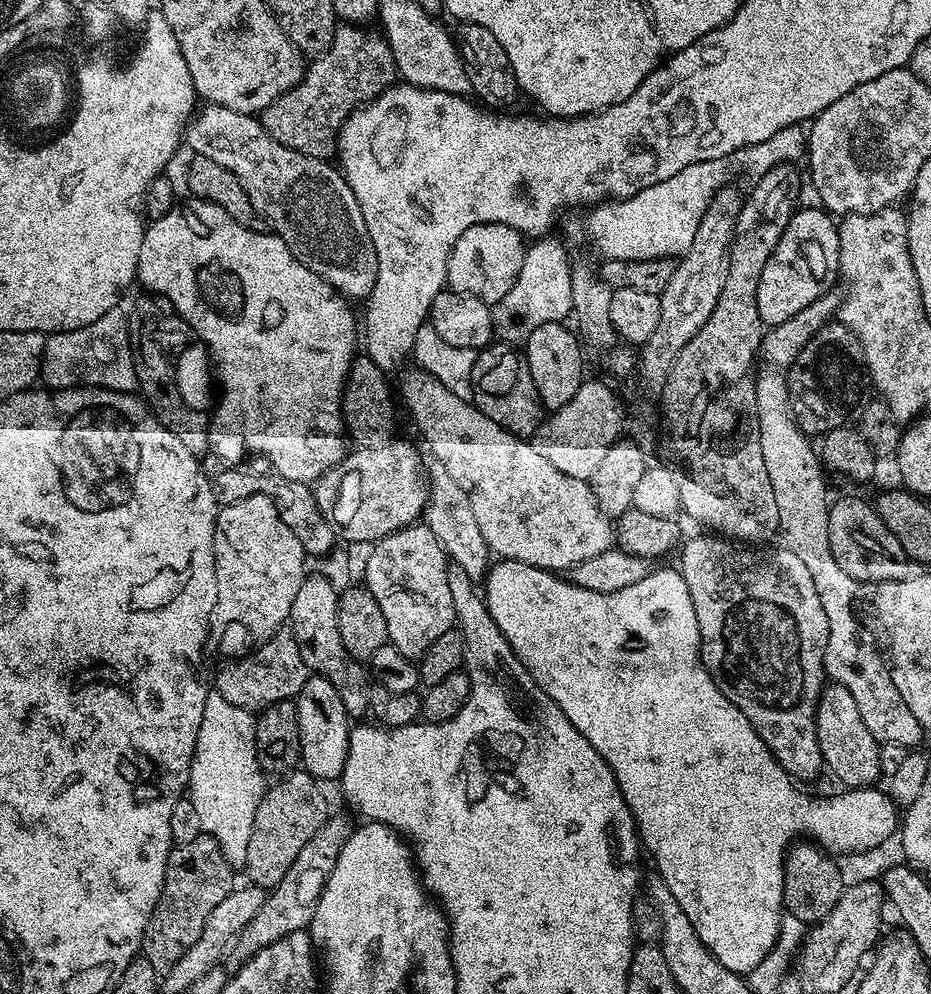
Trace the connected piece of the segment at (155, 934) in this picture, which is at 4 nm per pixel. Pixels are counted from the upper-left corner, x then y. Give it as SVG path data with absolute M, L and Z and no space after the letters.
M201 834L186 845L173 847L166 862L160 904L150 918L142 945L143 959L148 960L157 973L167 972L178 958L182 958L182 954L186 954L186 950L190 950L190 946L194 946L194 942L198 942L198 934L202 934L202 926L206 918L210 918L210 910L214 910L214 906L232 892L232 875L232 863L222 854L213 836Z

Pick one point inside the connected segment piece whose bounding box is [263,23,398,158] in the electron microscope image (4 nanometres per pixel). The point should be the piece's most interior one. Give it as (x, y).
(359, 66)

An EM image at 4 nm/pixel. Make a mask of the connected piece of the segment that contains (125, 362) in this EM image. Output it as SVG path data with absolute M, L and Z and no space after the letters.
M117 306L106 310L98 322L82 326L78 330L53 332L44 341L44 357L40 363L40 380L49 389L99 386L113 388L115 392L135 393L136 371L130 350L128 312Z

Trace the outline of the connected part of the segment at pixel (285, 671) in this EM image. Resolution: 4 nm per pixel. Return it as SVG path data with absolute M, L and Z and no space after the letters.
M288 630L275 632L255 652L229 659L225 664L228 665L216 672L215 691L220 692L226 702L232 703L233 706L242 706L253 714L259 713L261 708L274 702L295 698L310 675L306 662L302 662L302 654L298 650L296 640Z

